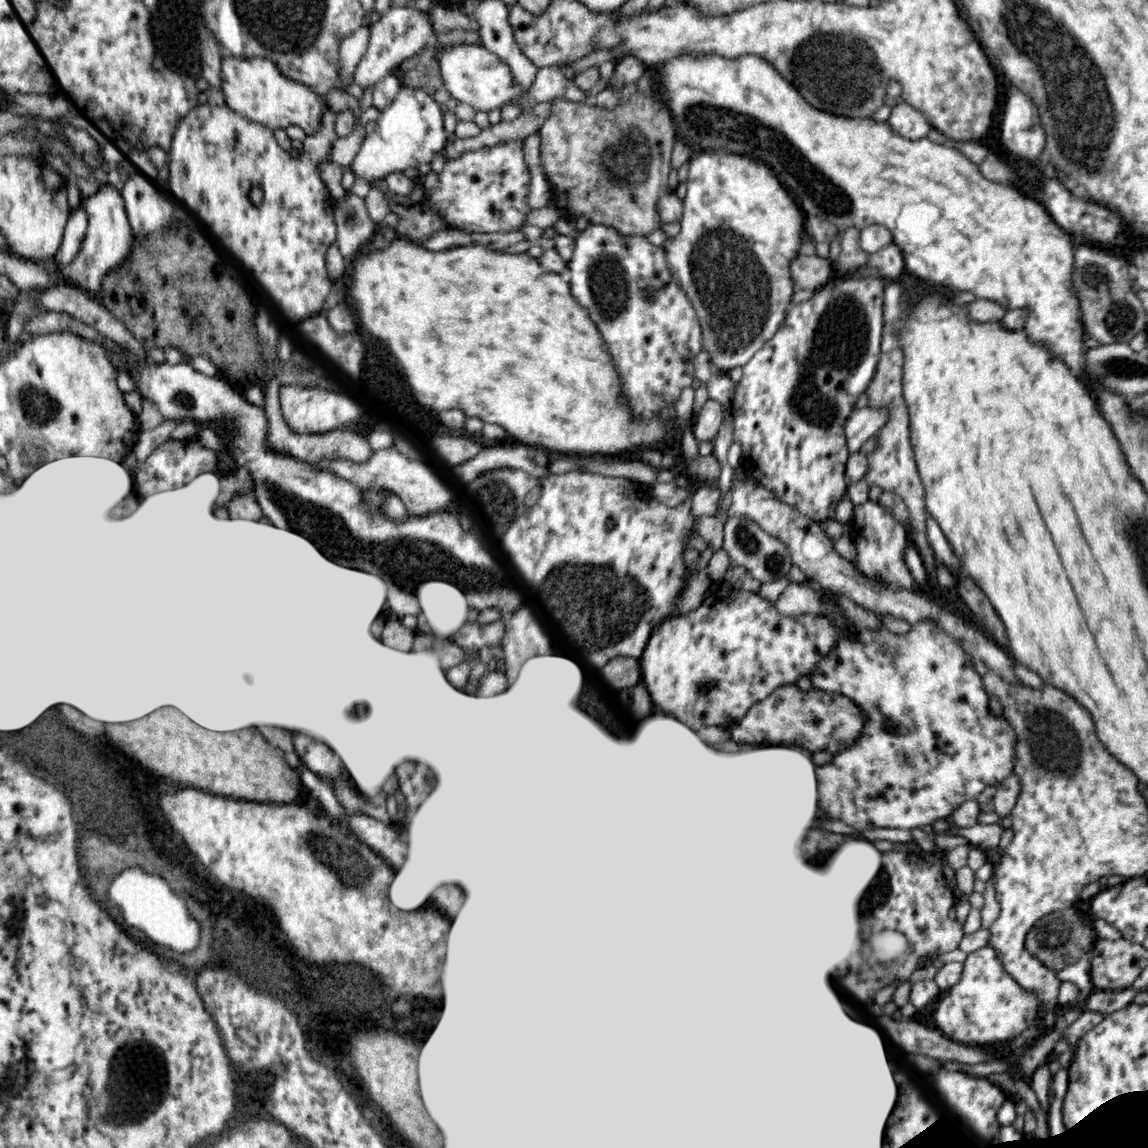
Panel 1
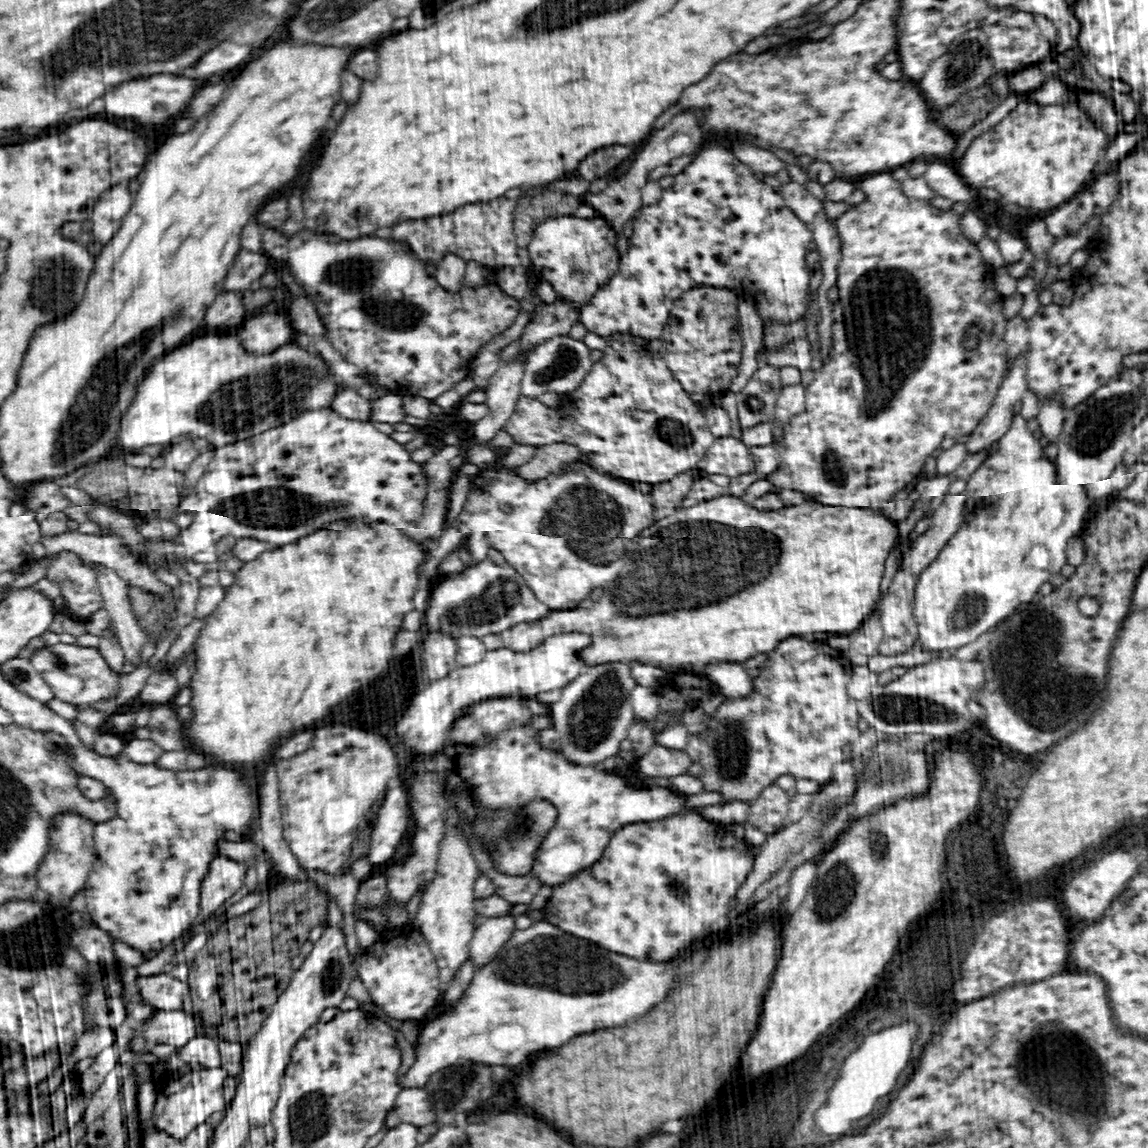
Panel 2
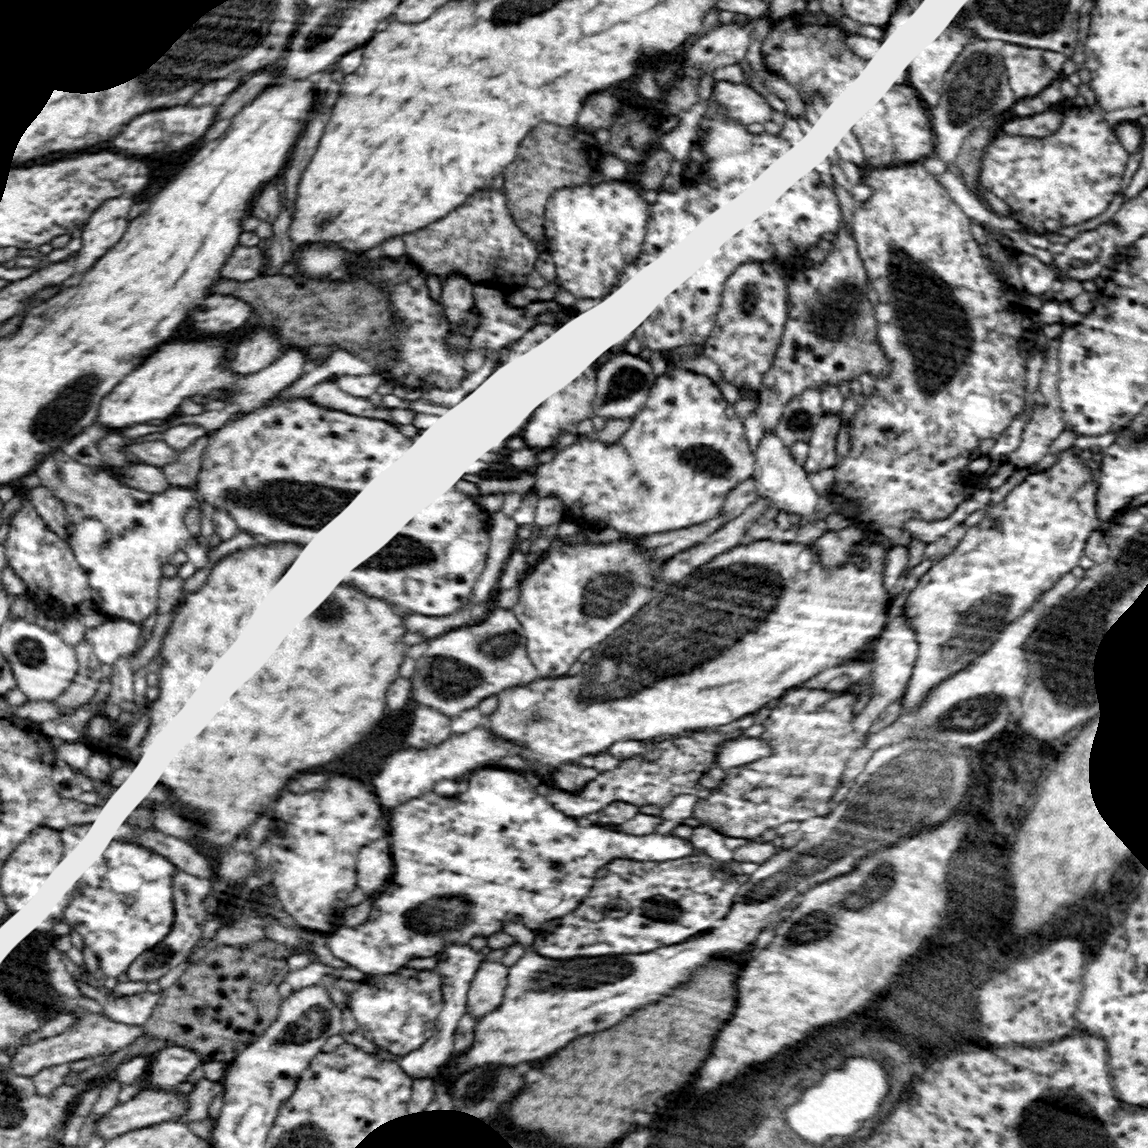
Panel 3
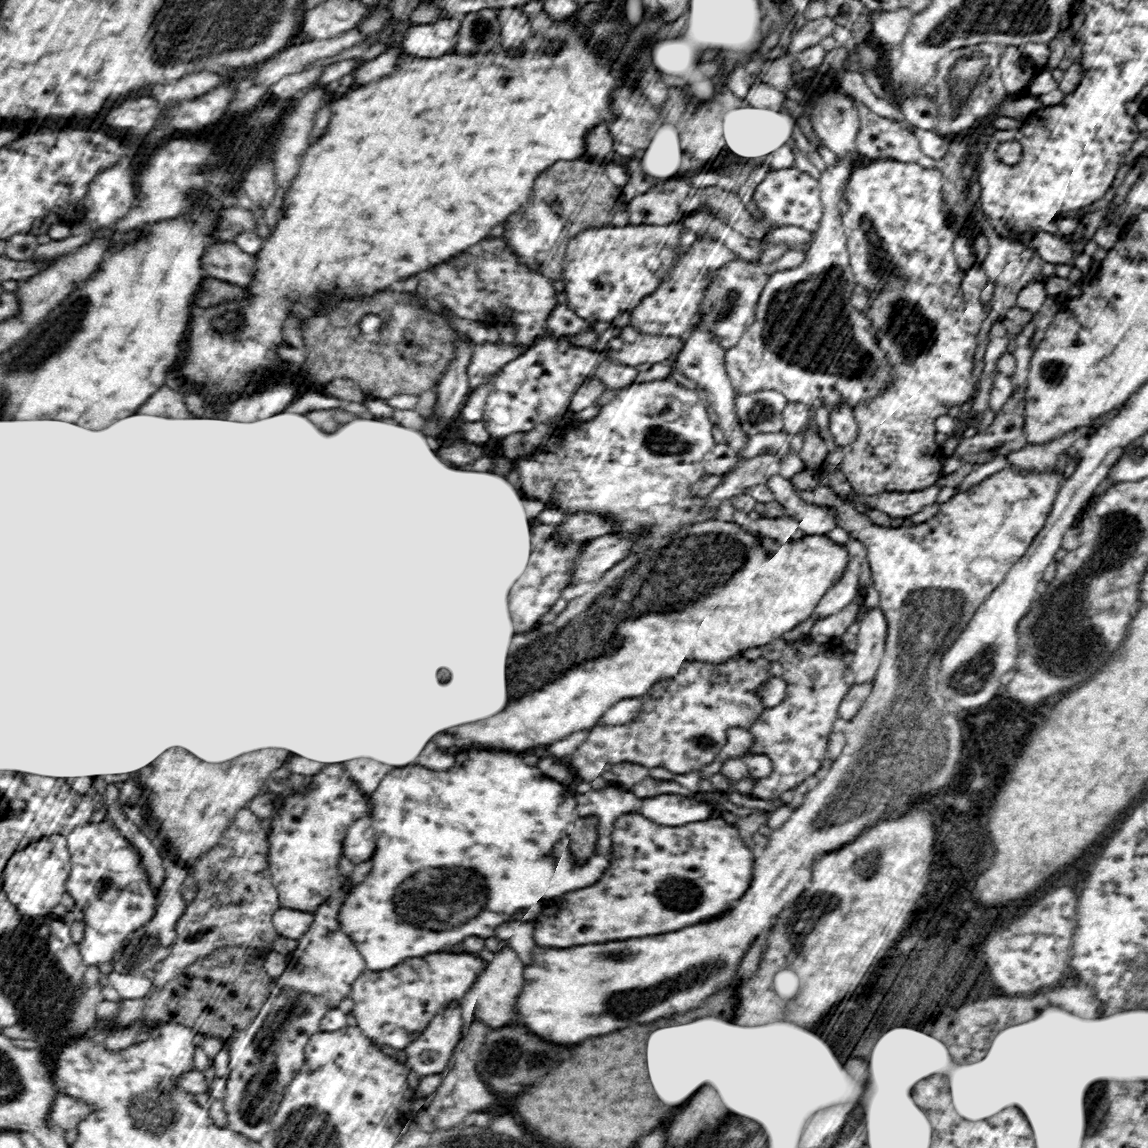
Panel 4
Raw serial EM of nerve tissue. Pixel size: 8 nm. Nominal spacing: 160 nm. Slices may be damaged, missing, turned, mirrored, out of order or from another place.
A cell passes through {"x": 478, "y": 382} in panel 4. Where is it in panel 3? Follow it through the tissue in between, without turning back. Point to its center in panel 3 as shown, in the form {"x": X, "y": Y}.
{"x": 501, "y": 323}

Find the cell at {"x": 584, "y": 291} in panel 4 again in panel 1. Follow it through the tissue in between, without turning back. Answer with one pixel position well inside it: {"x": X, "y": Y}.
{"x": 879, "y": 543}

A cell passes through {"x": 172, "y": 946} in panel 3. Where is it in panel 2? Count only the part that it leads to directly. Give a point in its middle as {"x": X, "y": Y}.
{"x": 225, "y": 878}

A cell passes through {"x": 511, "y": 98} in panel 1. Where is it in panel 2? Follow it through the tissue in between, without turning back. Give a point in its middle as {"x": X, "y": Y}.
{"x": 26, "y": 613}

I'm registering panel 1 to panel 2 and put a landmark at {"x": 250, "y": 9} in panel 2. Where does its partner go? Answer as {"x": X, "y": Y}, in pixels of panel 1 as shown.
{"x": 1099, "y": 210}

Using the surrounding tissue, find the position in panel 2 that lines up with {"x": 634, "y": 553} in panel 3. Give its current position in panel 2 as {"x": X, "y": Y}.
{"x": 598, "y": 498}

